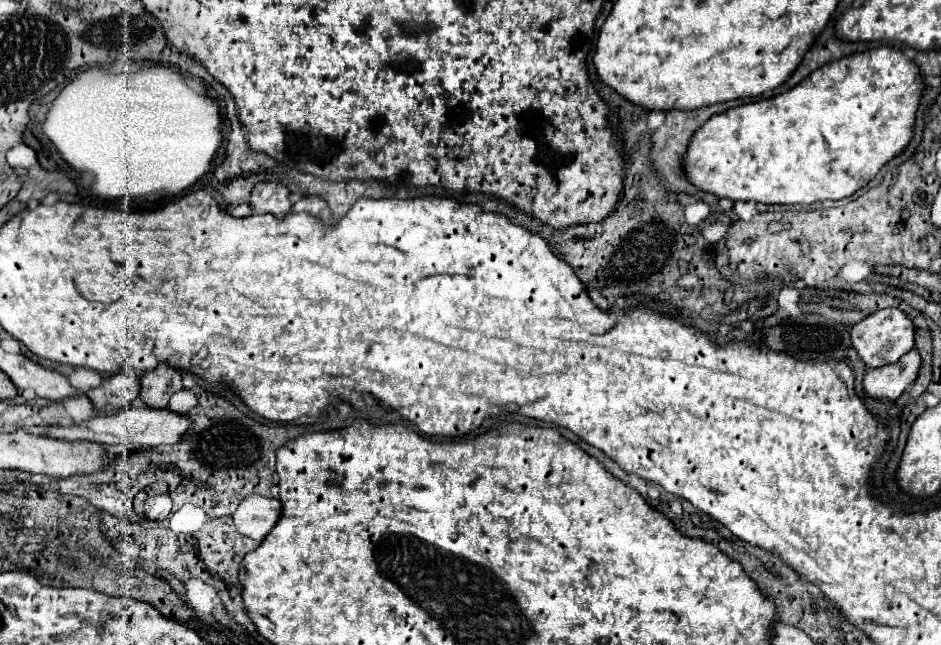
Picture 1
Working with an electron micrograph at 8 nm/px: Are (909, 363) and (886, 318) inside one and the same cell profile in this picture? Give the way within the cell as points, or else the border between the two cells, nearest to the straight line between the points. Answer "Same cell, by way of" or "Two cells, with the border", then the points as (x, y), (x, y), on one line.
Two cells, with the border (868, 368), (879, 368), (883, 367), (883, 365), (896, 363), (905, 353), (914, 348)

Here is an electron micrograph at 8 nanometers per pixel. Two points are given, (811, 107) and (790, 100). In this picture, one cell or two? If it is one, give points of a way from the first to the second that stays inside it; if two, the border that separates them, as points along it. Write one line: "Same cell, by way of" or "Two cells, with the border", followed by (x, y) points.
Same cell, by way of (814, 103)

